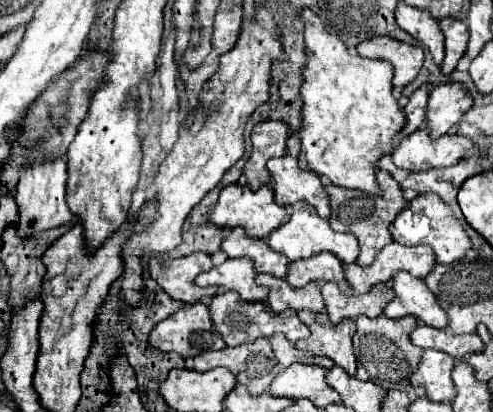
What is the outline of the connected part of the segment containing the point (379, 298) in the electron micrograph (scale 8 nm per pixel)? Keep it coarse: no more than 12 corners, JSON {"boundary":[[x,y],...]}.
{"boundary":[[379,283],[367,295],[343,295],[321,287],[331,323],[359,315],[379,317],[395,297]]}

